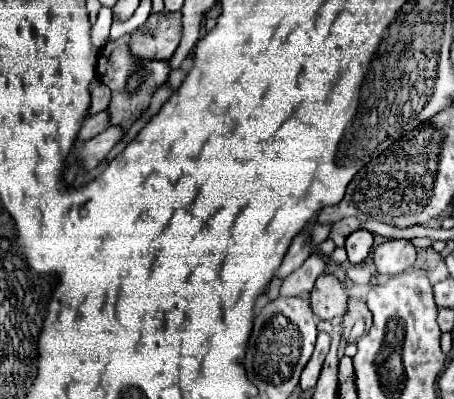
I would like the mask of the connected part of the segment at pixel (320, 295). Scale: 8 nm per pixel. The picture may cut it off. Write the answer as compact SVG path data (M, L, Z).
M334 274L318 276L310 292L310 306L320 320L332 320L346 312L348 294Z

